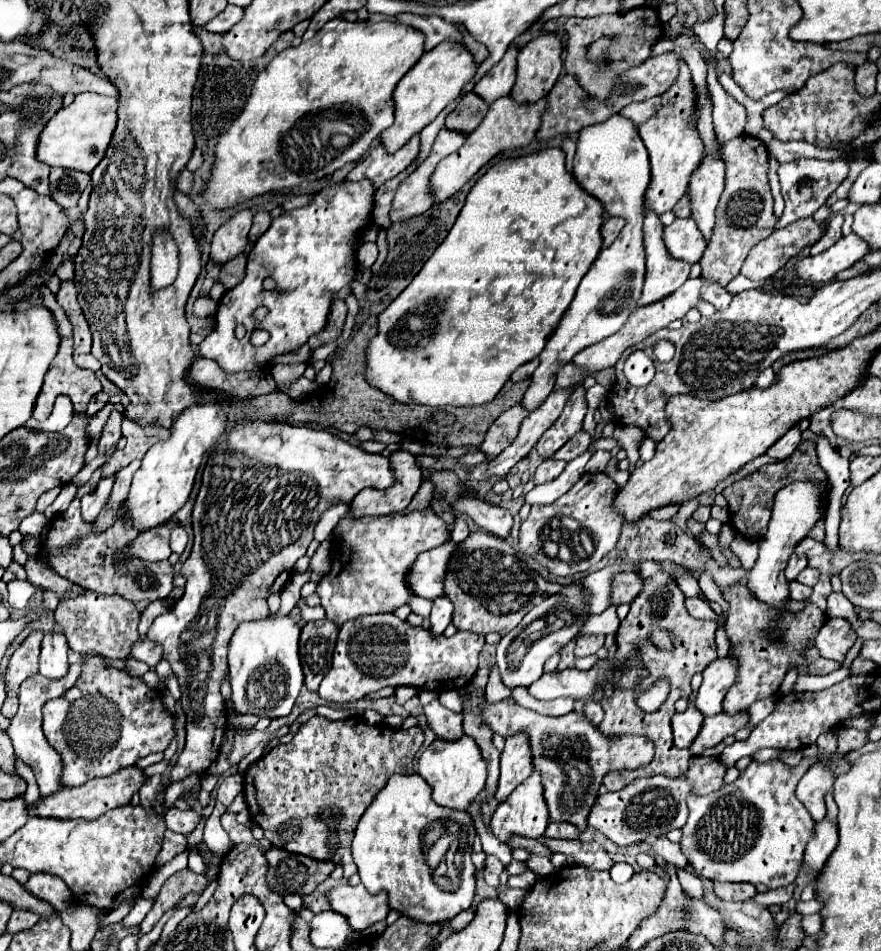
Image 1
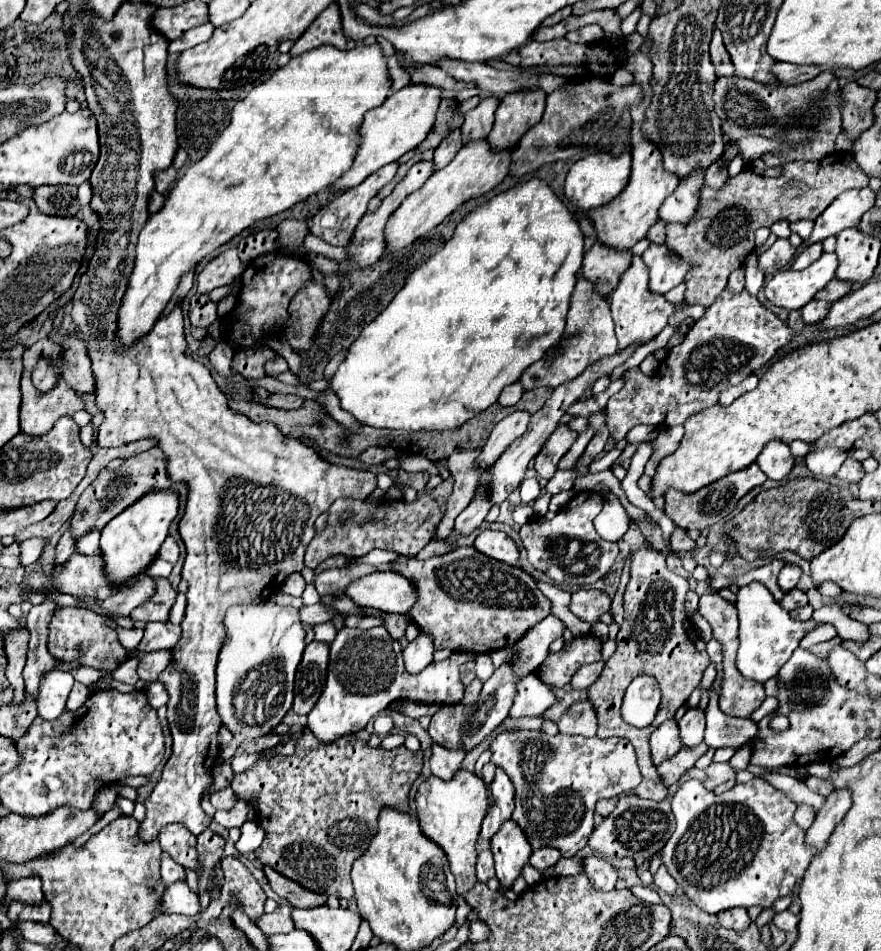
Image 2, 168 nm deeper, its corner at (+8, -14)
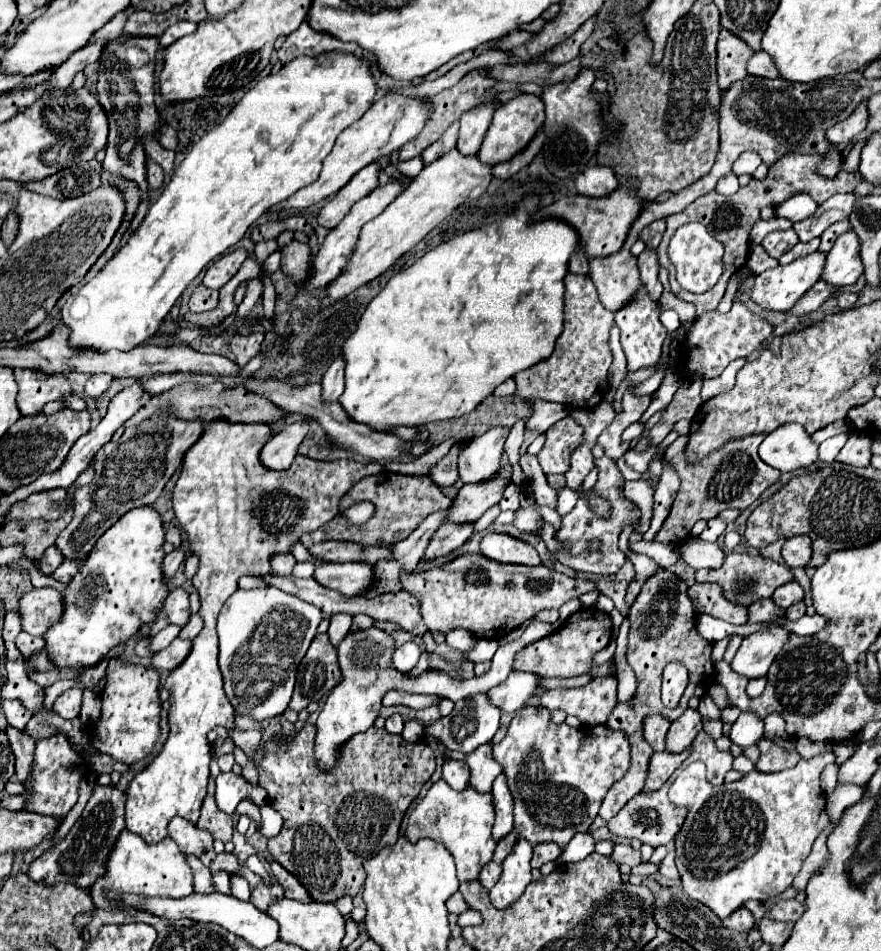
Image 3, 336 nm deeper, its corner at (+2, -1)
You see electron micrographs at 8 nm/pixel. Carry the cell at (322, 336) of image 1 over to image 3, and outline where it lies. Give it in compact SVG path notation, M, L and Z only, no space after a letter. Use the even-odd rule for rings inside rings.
M292 240L282 250L282 270L288 274L296 284L300 284L310 272L310 248L298 240Z

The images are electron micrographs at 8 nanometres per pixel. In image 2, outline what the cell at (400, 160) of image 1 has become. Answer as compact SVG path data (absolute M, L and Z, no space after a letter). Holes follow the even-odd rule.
M396 161L390 163L390 165L386 165L386 167L382 167L380 171L372 173L364 183L360 183L360 185L356 185L356 187L352 187L352 189L346 189L342 195L338 195L338 197L336 197L334 201L330 201L326 207L318 209L314 217L306 219L306 225L308 225L310 233L322 237L324 241L328 241L328 243L333 246L342 245L342 247L348 247L348 245L354 241L354 231L356 231L358 223L362 221L362 217L364 217L364 213L366 213L368 201L370 201L372 197L376 197L376 193L378 193L384 185L388 185L388 183L394 179L398 167L400 167L400 163L396 163Z

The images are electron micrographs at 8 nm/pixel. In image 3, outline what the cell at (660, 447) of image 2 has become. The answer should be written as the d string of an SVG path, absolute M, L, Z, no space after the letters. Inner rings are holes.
M752 434L746 438L728 440L722 448L712 450L706 458L702 458L696 464L686 462L686 454L684 454L686 444L688 444L686 436L680 436L676 442L672 442L664 456L670 460L674 470L678 470L682 474L682 486L674 498L668 518L664 520L662 528L654 536L654 542L682 544L688 538L690 528L698 520L702 520L702 518L712 520L726 508L744 510L752 502L756 502L764 490L768 490L774 482L778 482L780 472L774 470L772 466L764 464L758 456L758 446L764 438L766 438L766 434Z

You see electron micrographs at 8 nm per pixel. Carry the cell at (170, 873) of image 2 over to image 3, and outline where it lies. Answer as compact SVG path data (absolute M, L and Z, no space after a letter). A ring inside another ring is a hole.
M188 856L188 864L192 866L192 872L194 872L194 892L202 892L202 894L216 892L214 884L212 884L212 872L208 868L204 868L198 862L198 858Z

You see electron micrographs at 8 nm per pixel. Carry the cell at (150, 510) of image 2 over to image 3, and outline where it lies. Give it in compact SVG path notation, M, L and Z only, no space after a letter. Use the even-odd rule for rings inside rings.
M152 506L130 510L98 538L82 568L66 586L60 620L44 634L50 662L58 668L96 666L114 646L124 644L144 624L158 618L168 596L162 572L162 544L162 520Z

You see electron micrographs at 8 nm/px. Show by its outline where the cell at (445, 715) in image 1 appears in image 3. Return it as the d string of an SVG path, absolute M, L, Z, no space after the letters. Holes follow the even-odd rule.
M446 760L442 768L442 778L458 792L466 790L470 784L470 768L464 760Z

